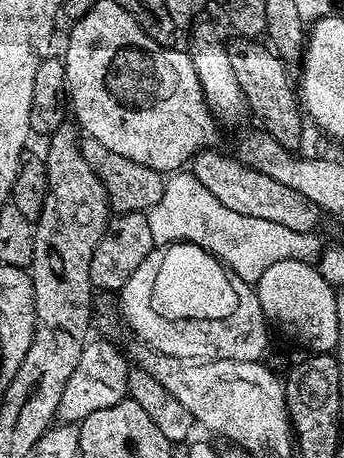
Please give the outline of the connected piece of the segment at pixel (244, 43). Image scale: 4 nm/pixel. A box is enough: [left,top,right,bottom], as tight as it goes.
[226,39,304,151]

